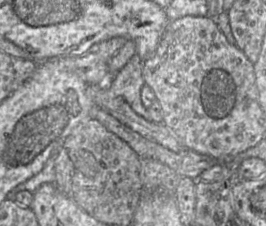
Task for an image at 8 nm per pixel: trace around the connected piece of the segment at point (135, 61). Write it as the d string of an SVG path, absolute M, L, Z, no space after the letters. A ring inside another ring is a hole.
M134 55L118 72L116 78L109 74L105 85L101 87L109 88L115 95L122 97L137 114L149 121L150 115L141 101L141 90L145 85L142 70L143 61L138 55Z

